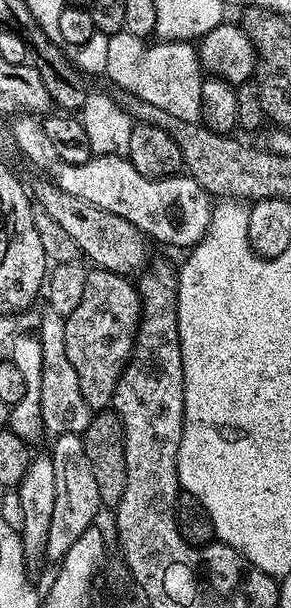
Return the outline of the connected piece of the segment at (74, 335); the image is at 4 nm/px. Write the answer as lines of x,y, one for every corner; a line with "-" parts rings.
90,268
79,307
64,318
67,359
79,375
79,387
89,408
105,411
112,406
113,392
121,372
133,356
133,342
141,322
141,297
130,278
120,277
111,270

